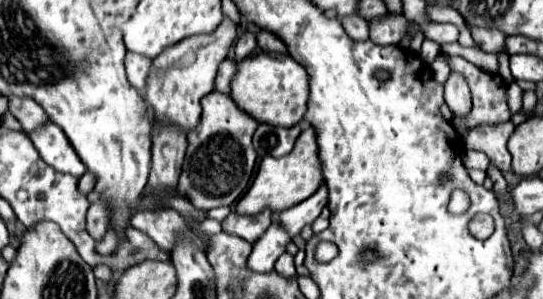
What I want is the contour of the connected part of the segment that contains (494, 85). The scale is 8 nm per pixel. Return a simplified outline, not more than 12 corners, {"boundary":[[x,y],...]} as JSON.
{"boundary":[[462,56],[448,66],[472,92],[470,128],[510,120],[506,84]]}

